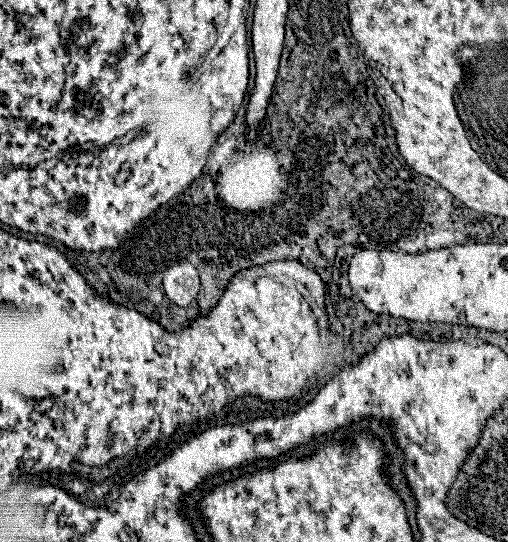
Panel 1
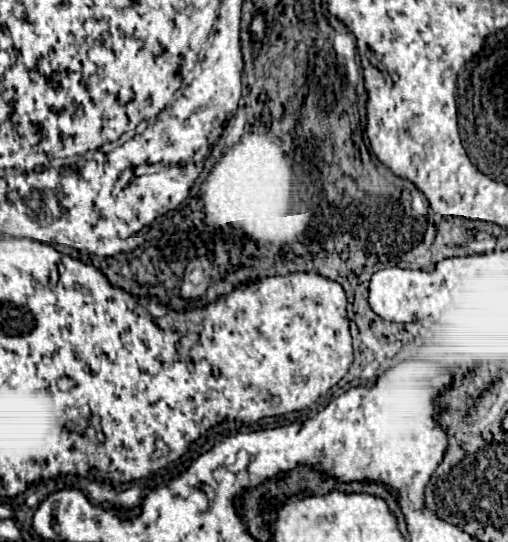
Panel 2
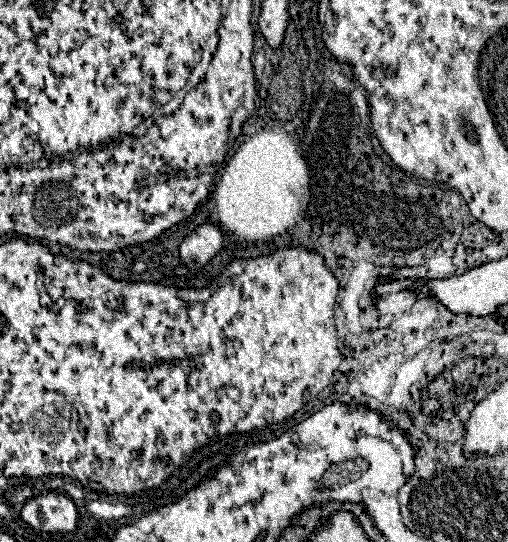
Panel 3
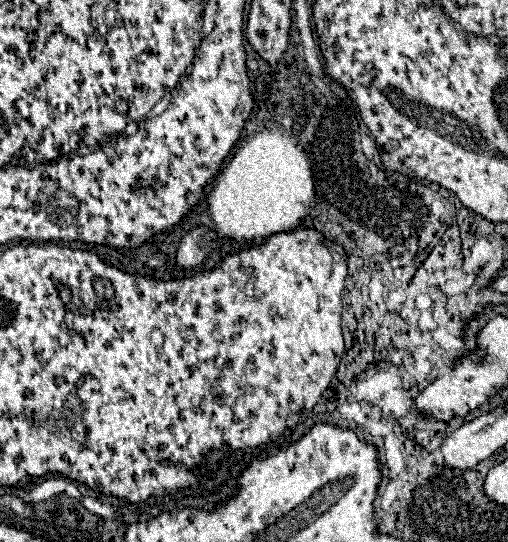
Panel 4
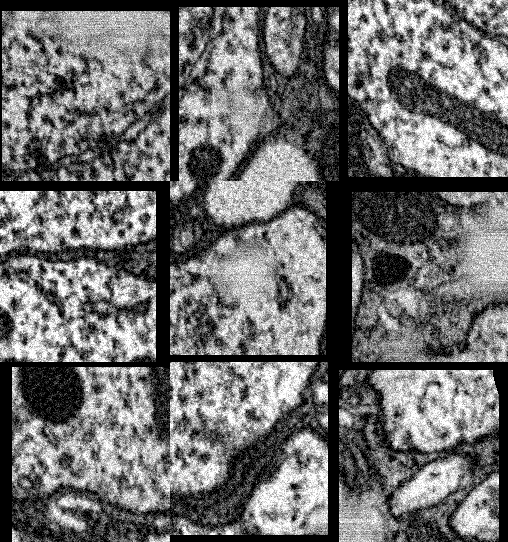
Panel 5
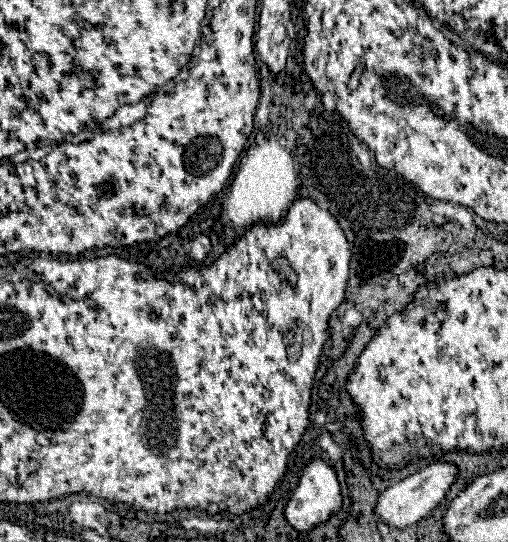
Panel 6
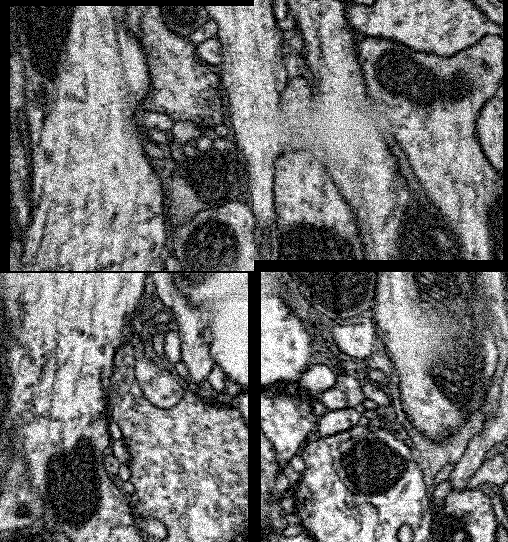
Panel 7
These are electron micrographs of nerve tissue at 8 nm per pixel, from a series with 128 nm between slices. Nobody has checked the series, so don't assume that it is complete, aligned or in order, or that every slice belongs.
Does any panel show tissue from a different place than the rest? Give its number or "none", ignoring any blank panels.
7

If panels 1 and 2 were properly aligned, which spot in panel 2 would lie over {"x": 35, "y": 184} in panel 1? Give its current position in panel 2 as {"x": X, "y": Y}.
{"x": 26, "y": 194}

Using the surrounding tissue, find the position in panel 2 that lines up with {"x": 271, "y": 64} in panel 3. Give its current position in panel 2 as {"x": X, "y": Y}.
{"x": 263, "y": 48}

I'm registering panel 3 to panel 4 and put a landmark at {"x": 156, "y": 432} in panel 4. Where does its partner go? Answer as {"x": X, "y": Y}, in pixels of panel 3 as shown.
{"x": 159, "y": 433}

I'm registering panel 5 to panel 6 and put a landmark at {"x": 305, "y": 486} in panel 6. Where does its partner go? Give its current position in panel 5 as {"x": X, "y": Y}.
{"x": 287, "y": 482}

